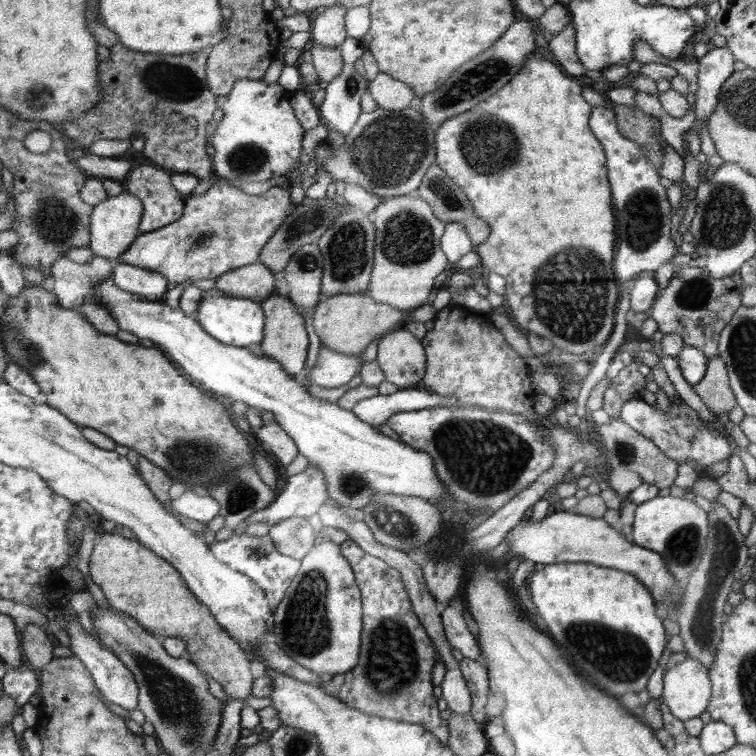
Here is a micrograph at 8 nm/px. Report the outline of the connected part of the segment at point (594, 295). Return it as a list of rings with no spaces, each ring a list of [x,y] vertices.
[[[528,56],[522,69],[515,74],[502,90],[498,90],[494,96],[490,96],[484,106],[474,106],[459,116],[450,118],[435,130],[436,160],[435,164],[446,172],[446,176],[452,180],[455,186],[466,196],[471,203],[472,210],[478,218],[490,225],[490,236],[486,242],[474,246],[476,256],[480,258],[479,264],[490,272],[500,274],[506,280],[506,303],[514,320],[526,329],[528,333],[544,336],[554,342],[554,346],[562,351],[572,354],[584,354],[585,352],[600,350],[604,346],[614,328],[614,317],[617,312],[617,304],[620,294],[618,284],[614,280],[614,228],[617,226],[612,198],[610,198],[610,186],[606,176],[606,158],[600,141],[590,132],[589,119],[592,106],[582,97],[584,85],[578,81],[570,80],[568,74],[557,67],[556,64],[542,58]]]

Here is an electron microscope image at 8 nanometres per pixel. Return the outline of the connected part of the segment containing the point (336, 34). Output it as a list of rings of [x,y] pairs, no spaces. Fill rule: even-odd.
[[[330,6],[318,14],[311,27],[311,44],[326,49],[339,49],[340,44],[349,37],[345,27],[346,11],[344,6]]]

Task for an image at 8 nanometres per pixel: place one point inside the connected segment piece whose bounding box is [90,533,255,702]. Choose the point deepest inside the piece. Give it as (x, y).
(137, 582)

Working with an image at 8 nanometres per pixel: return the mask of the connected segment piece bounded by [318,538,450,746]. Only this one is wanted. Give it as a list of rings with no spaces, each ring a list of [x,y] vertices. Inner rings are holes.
[[[350,538],[342,542],[339,548],[361,590],[362,650],[356,668],[334,675],[330,682],[318,684],[330,696],[364,714],[420,725],[440,743],[448,746],[450,730],[447,721],[439,715],[437,699],[432,690],[431,675],[437,662],[435,648],[413,611],[400,572],[384,560],[367,554]]]

